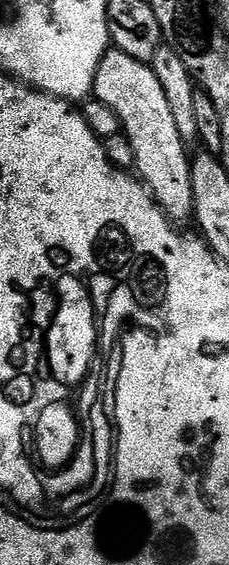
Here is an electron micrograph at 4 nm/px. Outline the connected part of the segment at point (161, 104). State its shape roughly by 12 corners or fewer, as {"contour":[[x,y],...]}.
{"contour":[[110,50],[92,95],[170,220],[193,214],[191,156],[152,67]]}

